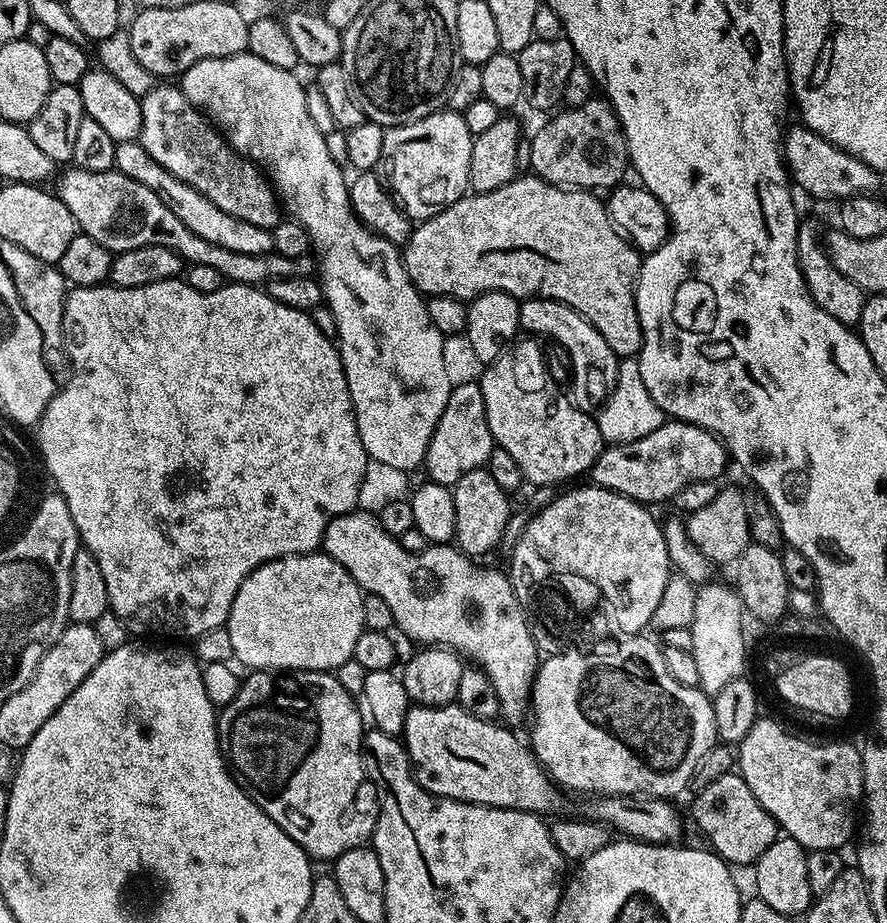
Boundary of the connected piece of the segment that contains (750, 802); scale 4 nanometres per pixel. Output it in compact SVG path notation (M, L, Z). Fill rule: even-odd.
M735 771L722 774L710 786L695 793L696 801L692 804L692 820L696 828L705 836L707 847L721 856L730 866L736 864L755 865L762 854L778 838L778 825L774 817L762 810L762 802L754 798L750 786Z

